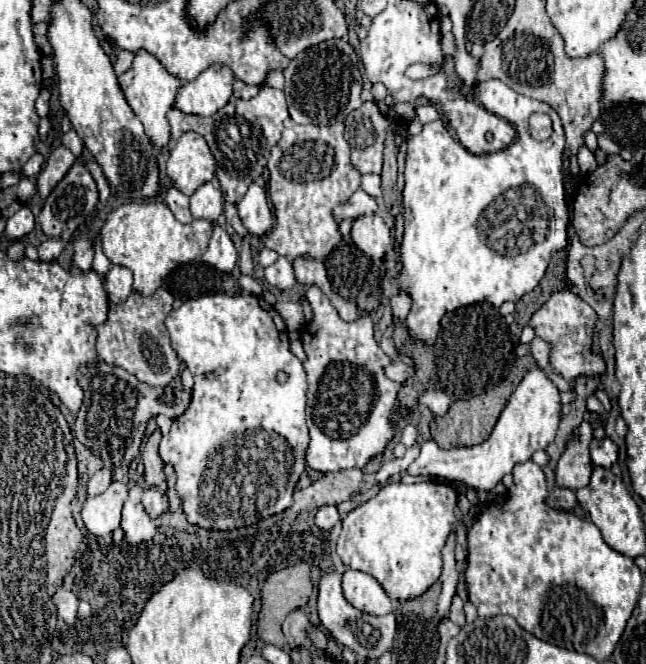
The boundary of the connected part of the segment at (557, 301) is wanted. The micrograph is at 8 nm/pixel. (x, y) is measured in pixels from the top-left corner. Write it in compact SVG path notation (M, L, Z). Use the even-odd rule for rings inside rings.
M566 291L552 293L552 297L532 315L528 323L536 337L550 343L550 365L558 375L562 375L568 383L576 381L578 377L600 377L606 371L604 359L592 351L592 335L596 325L594 309L584 303L578 295Z

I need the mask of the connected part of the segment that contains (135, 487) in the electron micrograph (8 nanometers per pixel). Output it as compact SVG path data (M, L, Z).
M140 483L128 485L128 499L122 511L122 529L130 545L148 541L156 533L156 521L144 511L144 505L142 505L142 491L144 487Z

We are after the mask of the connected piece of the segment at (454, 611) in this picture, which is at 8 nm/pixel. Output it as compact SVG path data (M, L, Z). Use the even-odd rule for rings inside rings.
M454 595L454 601L452 601L452 609L450 609L450 621L464 627L466 621L464 621L464 609L462 609L462 599L458 595Z

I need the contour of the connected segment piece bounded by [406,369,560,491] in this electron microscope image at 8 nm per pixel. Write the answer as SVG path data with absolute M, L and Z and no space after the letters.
M530 369L516 387L516 391L512 393L512 397L508 399L494 431L484 443L470 447L462 445L442 449L434 439L430 439L422 445L420 455L406 469L406 473L440 477L446 481L462 481L478 491L490 491L496 487L496 483L502 481L506 473L512 473L514 465L528 461L534 451L546 449L554 441L558 423L560 423L558 389L546 379L546 375L540 369Z

